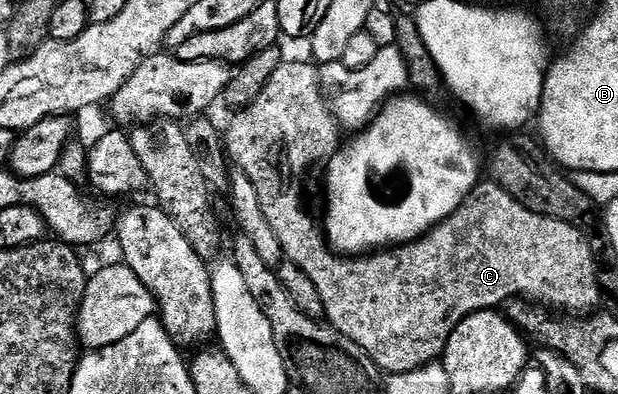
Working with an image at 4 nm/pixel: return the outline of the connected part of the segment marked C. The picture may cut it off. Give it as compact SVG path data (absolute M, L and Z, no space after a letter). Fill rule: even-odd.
M291 61L281 63L278 69L274 69L274 77L270 77L270 81L266 81L266 89L262 89L262 93L258 93L258 97L254 97L252 104L246 108L237 110L235 114L233 114L236 116L233 117L232 124L229 125L228 131L226 127L226 155L238 170L246 173L246 177L250 177L250 181L254 181L254 189L258 189L258 193L260 194L258 202L262 205L262 213L265 214L266 221L269 222L270 227L274 229L274 234L278 236L278 245L282 245L284 259L287 260L287 262L298 265L298 269L302 269L302 273L306 273L306 277L310 277L310 281L314 281L314 286L317 287L318 294L322 296L322 305L324 306L324 314L327 322L340 330L346 337L350 337L350 341L357 343L357 345L376 362L381 372L397 375L398 373L406 373L419 367L425 367L428 363L437 362L437 360L443 356L450 333L454 333L456 326L458 326L467 315L473 315L475 311L499 308L507 299L523 297L549 309L559 309L564 313L592 313L601 306L600 277L598 274L598 266L596 267L597 256L594 254L591 242L586 238L585 232L580 231L566 221L558 221L554 217L546 217L545 215L539 215L530 209L526 209L526 205L522 205L514 197L510 197L510 193L506 193L506 189L502 189L498 184L491 181L477 182L476 186L472 189L472 194L464 200L462 208L464 227L462 224L456 223L457 221L445 221L433 227L428 234L421 235L420 238L413 239L410 243L396 245L391 249L380 249L375 253L365 253L355 257L341 255L333 251L332 248L328 246L327 240L322 236L322 231L318 226L317 220L315 223L315 221L308 216L307 209L304 208L304 178L307 177L308 170L310 170L315 163L321 162L320 164L323 164L325 160L340 150L342 146L342 138L340 139L342 127L336 118L333 117L328 108L327 101L324 98L324 94L320 90L319 70L317 70L311 62L308 63L291 63Z

